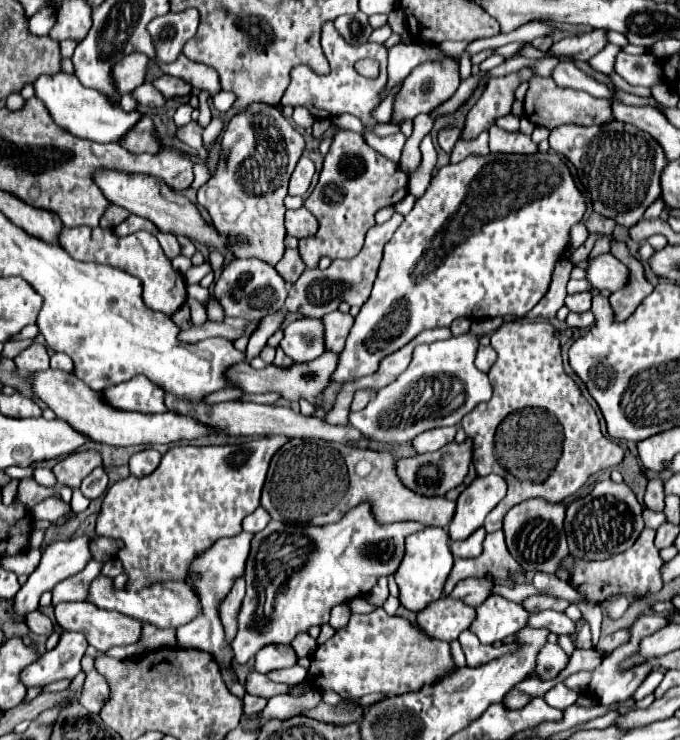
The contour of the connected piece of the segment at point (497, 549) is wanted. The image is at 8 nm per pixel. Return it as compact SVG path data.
M503 531L489 533L483 541L483 553L475 559L455 559L455 565L445 583L445 595L453 591L453 587L469 577L485 577L491 575L497 581L511 583L509 573L523 571L523 567L511 557L505 547Z

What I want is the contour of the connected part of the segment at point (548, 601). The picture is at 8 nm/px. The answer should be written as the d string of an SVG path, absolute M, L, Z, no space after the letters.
M537 595L537 597L529 597L523 601L523 607L527 607L527 611L543 611L543 609L555 609L555 611L565 611L569 607L569 601L553 597L553 595Z

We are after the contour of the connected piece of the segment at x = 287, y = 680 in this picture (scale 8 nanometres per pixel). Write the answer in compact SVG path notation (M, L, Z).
M295 665L295 667L291 667L291 669L279 669L279 671L271 671L269 675L267 675L271 681L275 681L275 683L285 683L285 685L299 685L299 683L303 683L305 681L305 677L307 677L307 671L303 669L303 667L299 667L299 665Z

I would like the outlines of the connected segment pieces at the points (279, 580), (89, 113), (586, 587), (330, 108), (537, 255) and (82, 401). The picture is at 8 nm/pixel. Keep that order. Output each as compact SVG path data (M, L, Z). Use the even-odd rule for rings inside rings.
M363 501L341 521L315 527L315 525L285 525L281 521L271 521L263 531L259 531L251 541L251 553L247 559L245 581L247 593L239 611L239 631L233 641L233 653L237 653L237 663L247 663L255 653L271 643L291 643L293 637L301 631L307 631L311 625L325 625L329 613L335 605L345 603L353 597L367 597L373 585L381 575L393 575L405 555L405 537L425 529L417 521L401 523L379 523L373 515L371 501ZM267 605L273 607L267 621Z
M57 73L57 75L41 75L35 83L35 97L43 101L51 119L71 135L81 139L97 141L97 143L119 143L123 135L141 119L139 111L125 113L121 107L115 107L105 95L99 95L95 89L87 89L79 83L75 75Z
M643 529L643 533L639 535L639 539L635 541L635 545L619 555L613 555L605 561L577 561L575 557L567 557L563 561L563 567L573 565L573 577L571 577L571 585L593 605L605 601L607 597L613 595L645 595L645 593L655 593L663 587L663 579L661 579L661 567L663 567L663 559L659 555L659 549L655 547L655 529Z
M325 23L325 27L323 27L321 47L323 47L323 53L325 53L325 57L329 61L331 71L327 75L319 75L319 73L311 71L311 67L307 67L307 65L295 67L291 71L291 85L287 87L287 91L283 95L285 105L291 105L291 107L301 105L301 107L309 109L315 119L331 119L333 115L339 115L339 113L351 113L351 115L361 119L361 123L365 127L363 137L365 137L367 145L371 145L375 151L379 151L387 159L399 161L403 145L407 141L405 135L401 131L395 131L395 133L385 135L385 137L373 133L373 129L379 125L373 119L373 111L381 103L381 93L383 93L383 89L387 85L387 47L383 43L367 43L367 45L353 47L353 45L345 43L345 39L335 29L331 29L331 23ZM365 57L379 61L381 75L377 79L365 79L355 71L355 67L353 67L355 61L365 59Z
M551 153L535 155L469 155L457 165L441 167L427 193L417 199L391 241L385 245L379 275L371 297L355 317L355 325L339 355L329 387L317 397L311 417L323 419L335 405L335 397L345 383L373 375L391 351L407 345L425 329L449 327L457 317L483 319L515 315L523 317L547 293L555 263L569 243L569 229L581 221L585 199L573 183L567 165Z
M37 371L35 375L27 375L27 381L31 385L31 391L37 399L41 399L55 415L57 419L63 419L69 423L75 431L81 435L89 435L89 439L99 441L99 443L109 443L109 445L139 445L139 443L173 443L181 439L199 439L209 433L217 433L201 423L197 423L191 417L177 415L173 411L167 413L157 413L157 415L143 415L143 413L129 413L129 411L117 411L109 405L103 403L101 395L87 387L83 381L75 379L73 373L65 371Z

